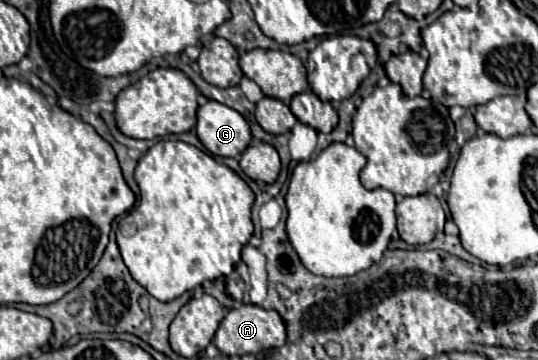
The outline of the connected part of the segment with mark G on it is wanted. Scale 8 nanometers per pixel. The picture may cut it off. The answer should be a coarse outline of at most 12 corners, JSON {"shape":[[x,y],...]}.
{"shape":[[208,100],[196,112],[200,142],[214,156],[238,158],[248,122]]}

